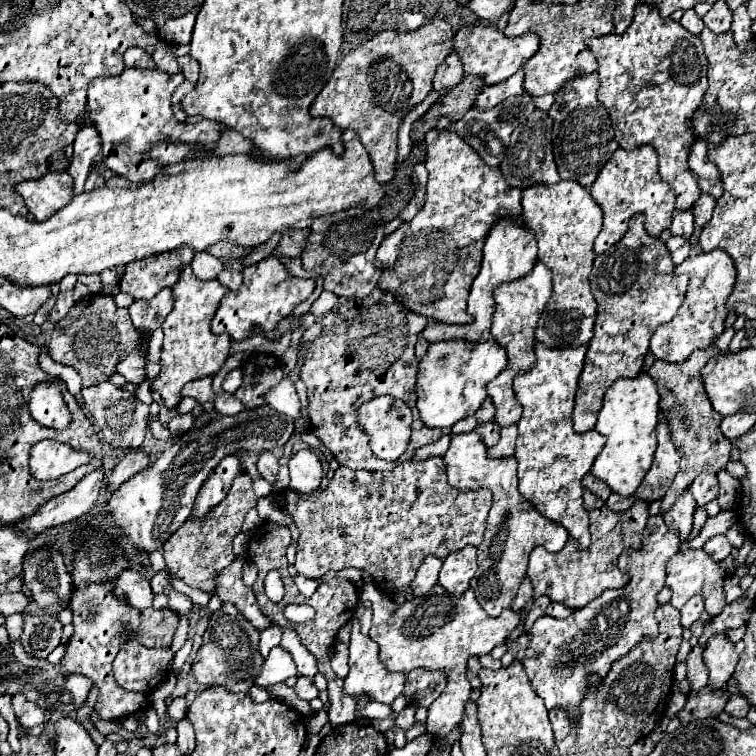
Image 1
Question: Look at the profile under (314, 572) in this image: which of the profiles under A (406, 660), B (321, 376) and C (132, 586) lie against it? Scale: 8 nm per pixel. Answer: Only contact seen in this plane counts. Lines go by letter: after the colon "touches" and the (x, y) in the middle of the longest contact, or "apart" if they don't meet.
A: touches (377, 587)
B: touches (375, 471)
C: apart

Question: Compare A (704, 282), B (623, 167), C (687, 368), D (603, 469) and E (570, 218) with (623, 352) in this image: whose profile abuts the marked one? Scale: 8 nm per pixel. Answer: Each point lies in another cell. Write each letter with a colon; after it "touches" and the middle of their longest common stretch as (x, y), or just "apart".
A: touches (677, 309)
B: touches (626, 230)
C: apart
D: touches (607, 389)
E: touches (593, 298)

